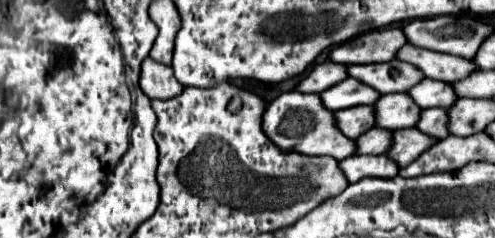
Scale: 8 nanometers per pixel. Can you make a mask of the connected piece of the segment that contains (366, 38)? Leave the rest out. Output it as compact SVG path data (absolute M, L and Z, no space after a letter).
M398 26L384 30L372 30L356 36L330 52L330 58L340 64L374 64L390 62L396 58L398 50L406 44L406 34Z

